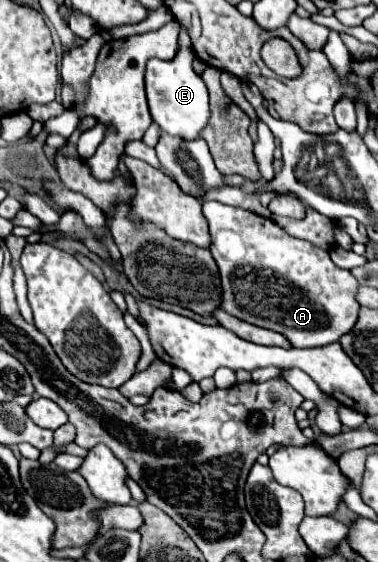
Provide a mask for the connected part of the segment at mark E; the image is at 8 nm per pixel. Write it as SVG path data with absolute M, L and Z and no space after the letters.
M181 29L181 49L173 61L149 59L145 67L145 89L153 121L169 135L179 135L185 139L197 139L199 131L209 121L209 93L199 75L193 73L191 61L195 53L189 43L189 35Z

